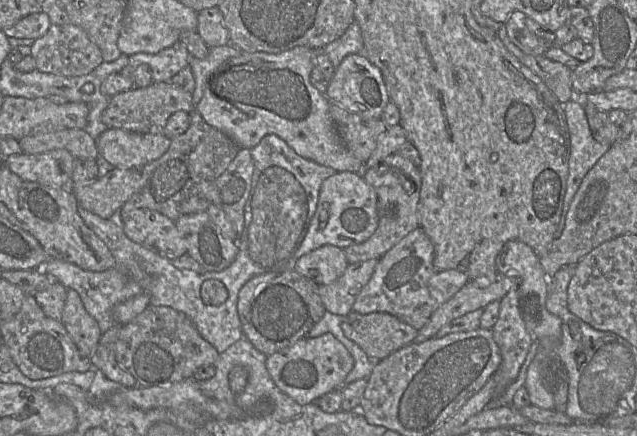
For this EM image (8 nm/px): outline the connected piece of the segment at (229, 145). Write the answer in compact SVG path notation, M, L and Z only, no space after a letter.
M196 110L189 116L187 131L171 139L169 149L160 158L140 169L143 186L125 202L116 216L117 220L135 209L154 210L174 222L183 215L208 210L217 179L231 164L240 147L227 134L206 123Z

